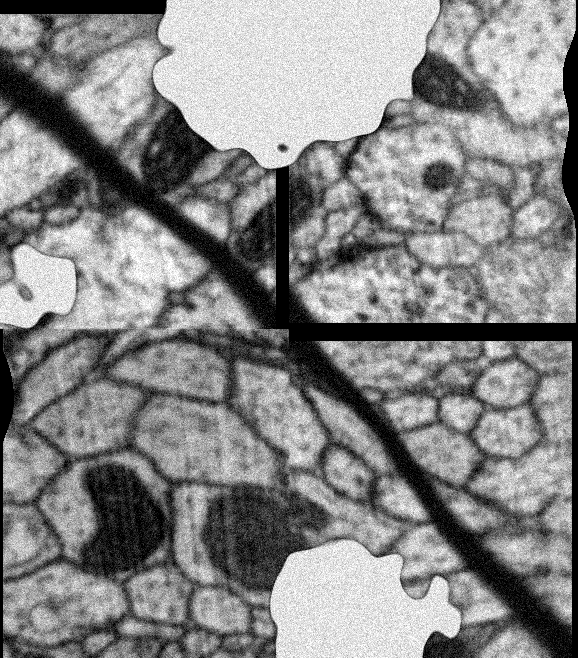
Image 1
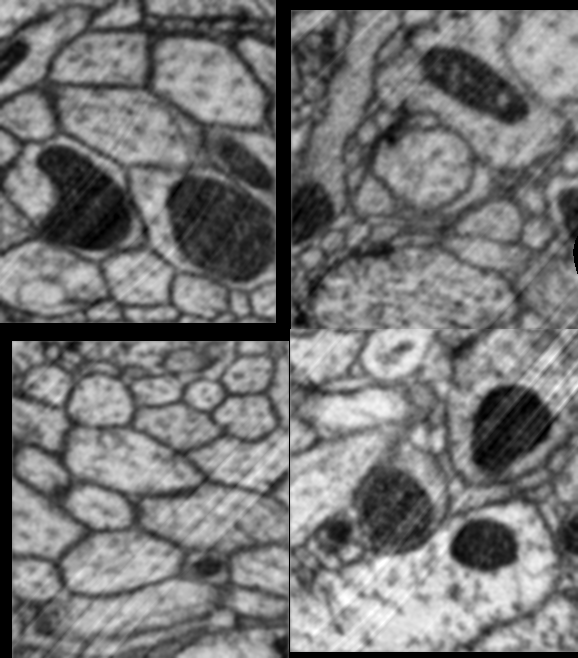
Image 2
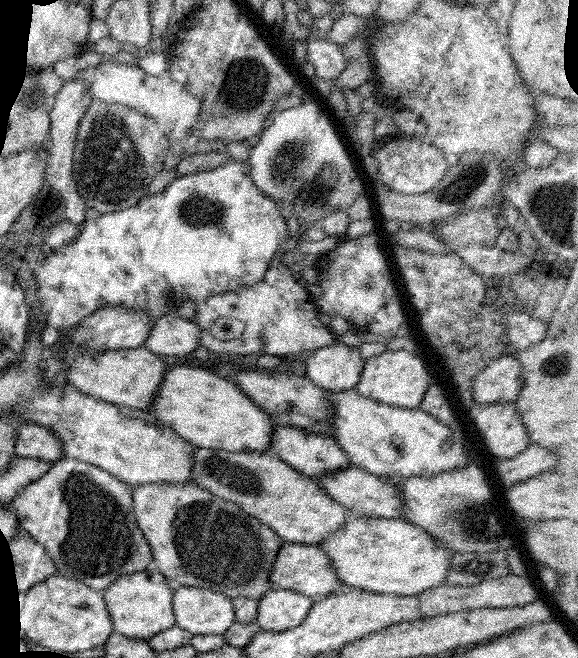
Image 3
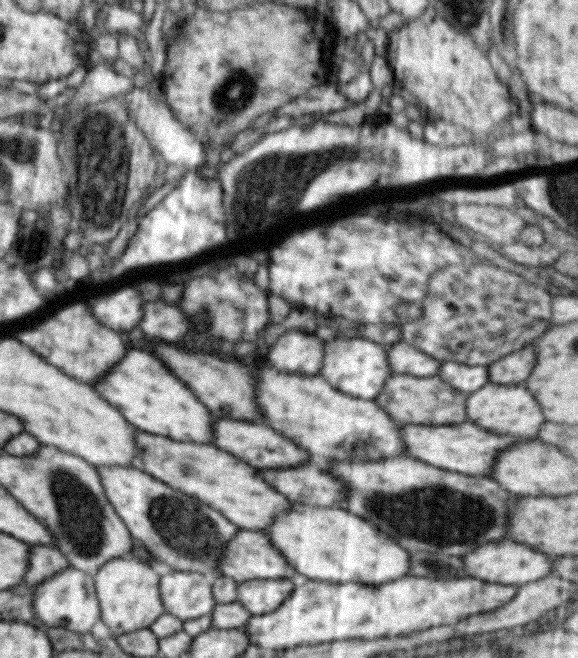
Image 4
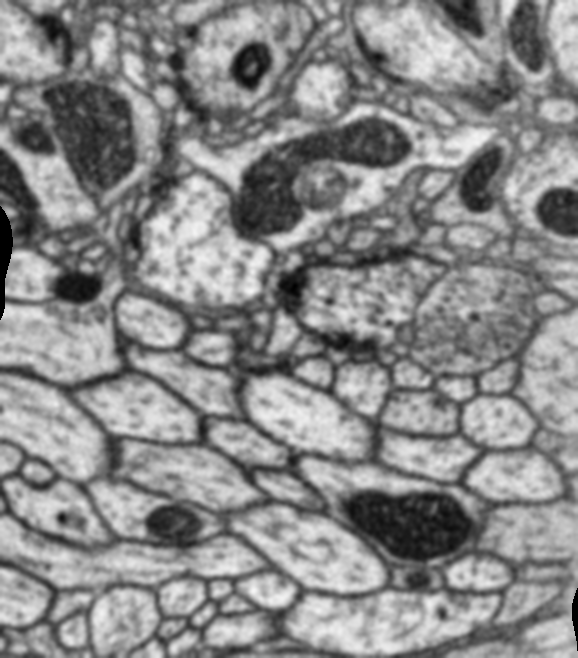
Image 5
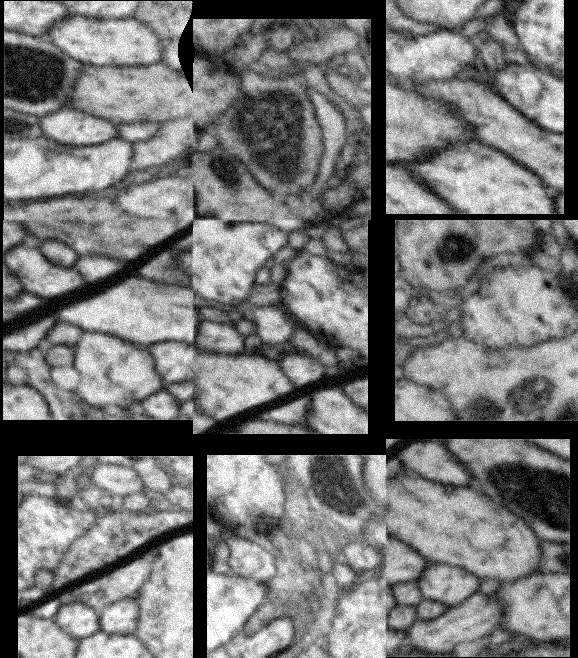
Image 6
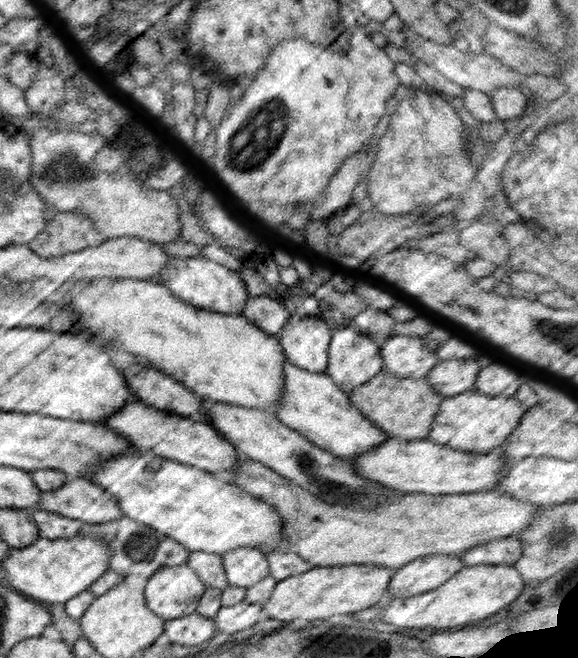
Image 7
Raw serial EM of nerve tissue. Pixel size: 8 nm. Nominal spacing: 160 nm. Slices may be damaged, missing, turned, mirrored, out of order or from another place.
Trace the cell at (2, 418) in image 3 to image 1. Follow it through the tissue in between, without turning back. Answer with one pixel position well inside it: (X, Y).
(64, 368)

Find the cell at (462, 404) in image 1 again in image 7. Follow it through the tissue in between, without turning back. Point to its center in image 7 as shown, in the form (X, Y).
(454, 377)

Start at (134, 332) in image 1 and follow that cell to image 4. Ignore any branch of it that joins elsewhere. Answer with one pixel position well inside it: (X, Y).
(161, 321)

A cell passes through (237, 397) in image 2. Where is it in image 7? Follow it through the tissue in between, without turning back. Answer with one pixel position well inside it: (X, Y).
(476, 424)

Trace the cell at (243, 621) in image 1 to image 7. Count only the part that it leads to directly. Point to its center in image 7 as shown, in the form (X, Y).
(175, 592)

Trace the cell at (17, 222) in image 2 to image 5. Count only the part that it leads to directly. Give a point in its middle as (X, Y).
(67, 603)

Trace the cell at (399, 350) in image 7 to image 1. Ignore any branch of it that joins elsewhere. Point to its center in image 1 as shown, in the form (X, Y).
(411, 412)

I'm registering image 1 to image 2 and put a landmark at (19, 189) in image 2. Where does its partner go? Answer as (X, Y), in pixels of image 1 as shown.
(45, 509)

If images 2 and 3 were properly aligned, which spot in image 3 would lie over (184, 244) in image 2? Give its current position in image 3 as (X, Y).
(192, 562)

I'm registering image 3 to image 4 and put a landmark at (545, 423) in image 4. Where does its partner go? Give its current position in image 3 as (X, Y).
(529, 452)

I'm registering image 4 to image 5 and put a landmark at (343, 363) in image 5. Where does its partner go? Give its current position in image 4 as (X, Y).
(324, 336)

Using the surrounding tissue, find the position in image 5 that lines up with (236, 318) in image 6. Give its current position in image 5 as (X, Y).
(247, 325)

